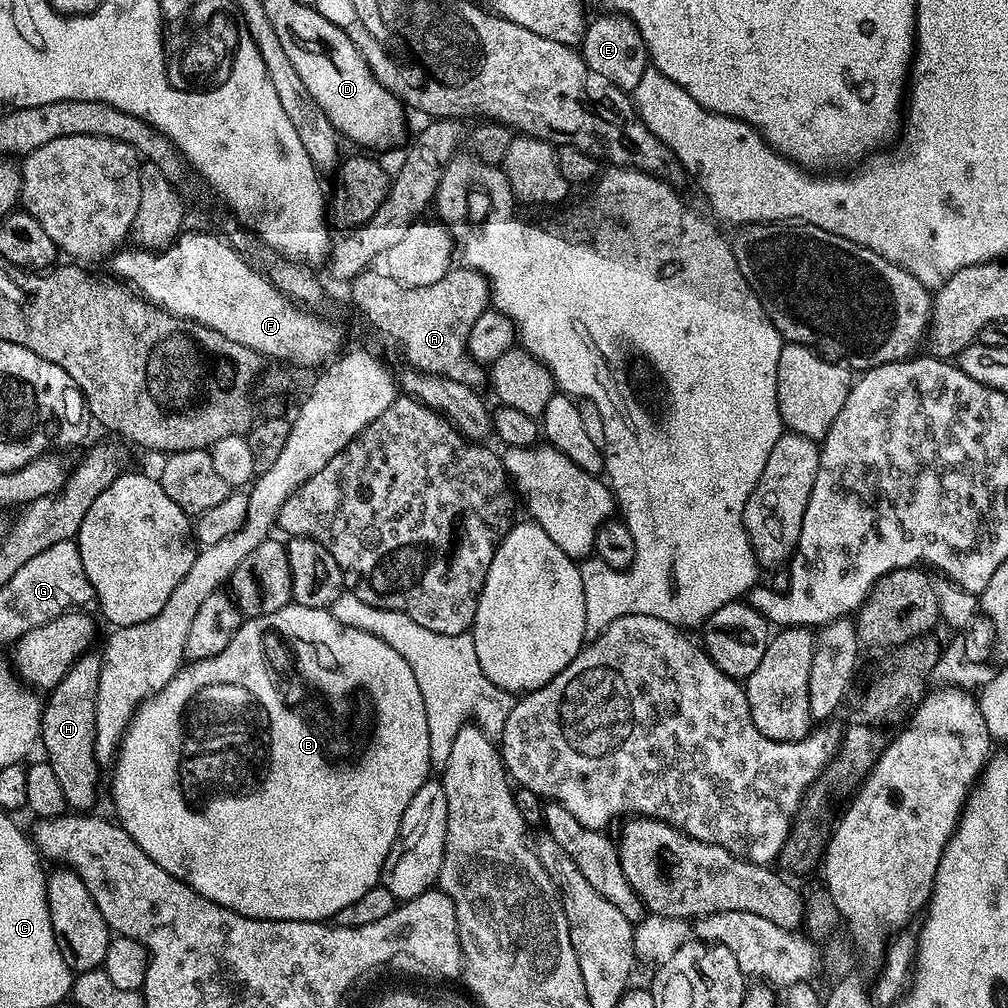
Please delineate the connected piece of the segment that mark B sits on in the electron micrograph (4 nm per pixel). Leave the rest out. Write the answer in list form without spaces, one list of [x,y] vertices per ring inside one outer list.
[[[293,602],[282,610],[274,610],[274,614],[269,616],[254,616],[245,619],[236,629],[226,650],[222,650],[222,654],[218,654],[214,658],[185,663],[167,686],[160,692],[154,693],[149,700],[140,703],[140,707],[132,715],[124,737],[120,739],[120,747],[117,748],[114,763],[111,765],[111,767],[113,766],[112,804],[116,807],[117,817],[115,816],[115,819],[120,827],[128,831],[130,838],[134,838],[134,842],[138,842],[138,846],[142,846],[144,853],[150,858],[154,858],[154,862],[158,862],[158,866],[162,866],[162,870],[166,870],[166,874],[174,874],[174,878],[178,878],[184,884],[189,884],[195,892],[202,894],[202,898],[210,898],[210,902],[218,902],[218,906],[232,908],[238,914],[248,916],[251,920],[328,922],[336,917],[338,910],[342,910],[342,906],[350,906],[350,902],[362,898],[362,894],[366,894],[366,890],[377,887],[381,883],[384,863],[394,846],[396,835],[400,833],[402,814],[406,814],[406,806],[410,806],[410,798],[414,798],[416,791],[430,779],[428,768],[430,769],[431,764],[428,731],[426,730],[426,708],[422,702],[422,692],[418,690],[418,680],[414,678],[414,670],[410,670],[410,662],[406,662],[406,658],[402,658],[402,654],[398,654],[398,650],[394,650],[389,644],[382,642],[382,638],[378,638],[366,630],[358,630],[354,626],[346,626],[342,622],[338,622],[338,618],[334,618],[329,609],[307,608]]]

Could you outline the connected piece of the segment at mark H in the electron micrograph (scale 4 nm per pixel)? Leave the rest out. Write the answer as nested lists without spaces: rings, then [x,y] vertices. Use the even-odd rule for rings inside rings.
[[[89,650],[79,656],[68,673],[47,693],[40,713],[39,743],[44,744],[46,762],[54,770],[66,794],[68,808],[84,814],[96,804],[96,782],[100,778],[96,758],[96,695],[100,677],[100,656]]]

